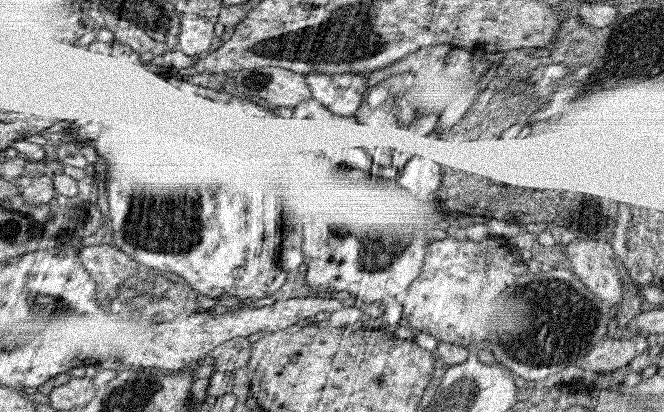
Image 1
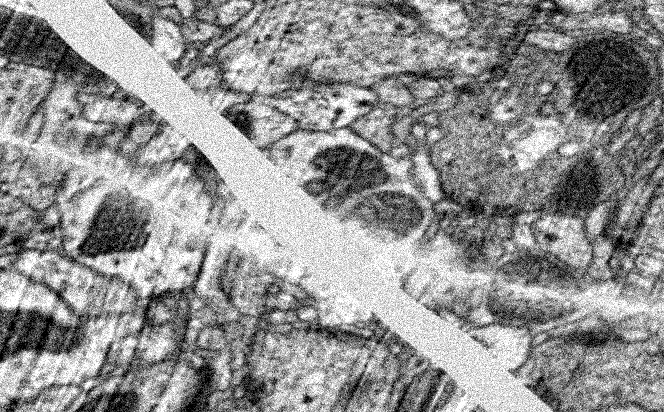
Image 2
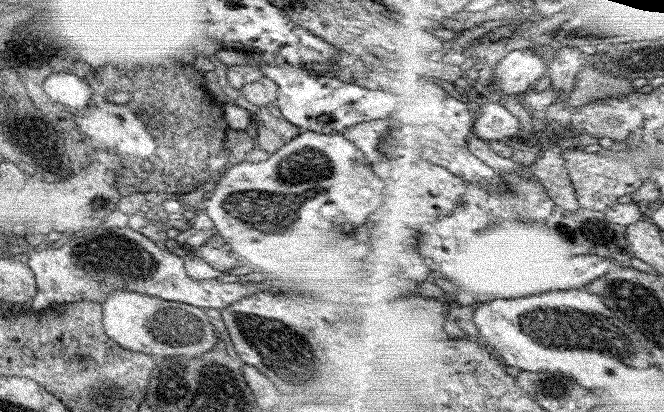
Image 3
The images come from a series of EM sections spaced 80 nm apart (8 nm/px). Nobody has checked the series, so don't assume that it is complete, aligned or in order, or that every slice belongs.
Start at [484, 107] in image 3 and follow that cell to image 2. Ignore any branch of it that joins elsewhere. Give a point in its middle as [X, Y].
[121, 112]

